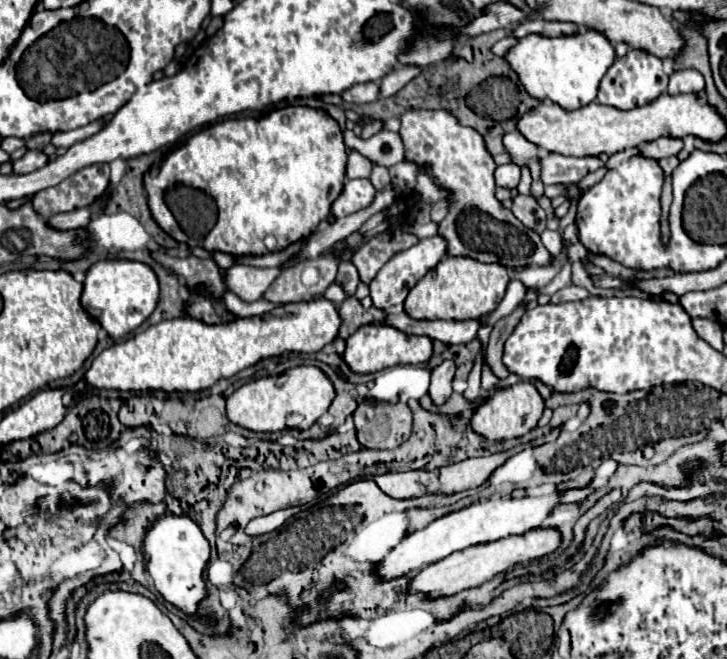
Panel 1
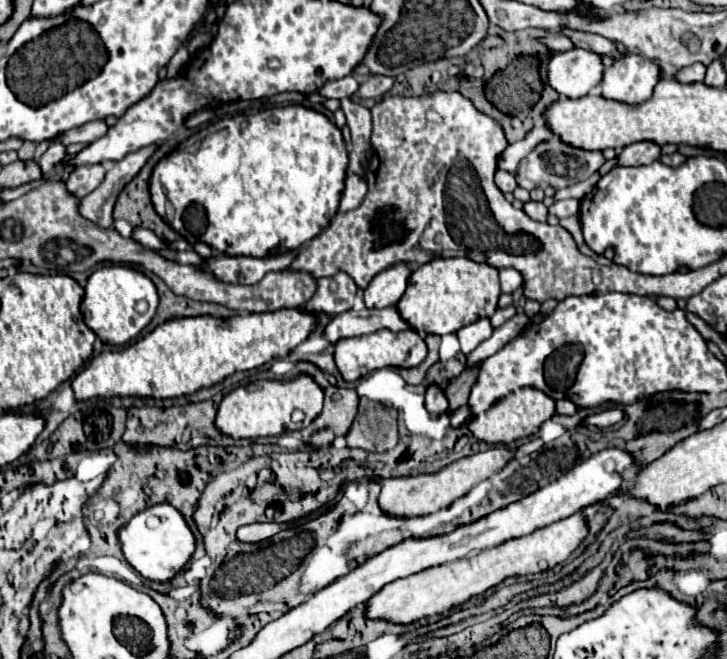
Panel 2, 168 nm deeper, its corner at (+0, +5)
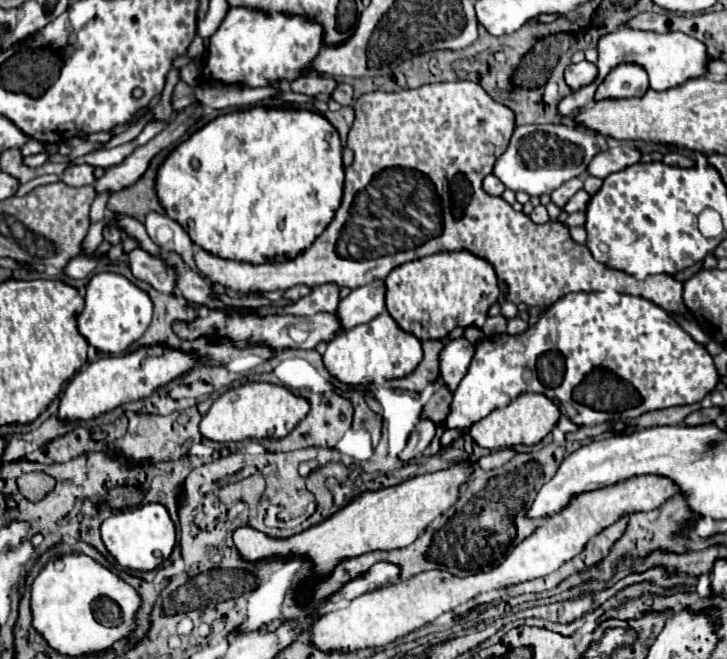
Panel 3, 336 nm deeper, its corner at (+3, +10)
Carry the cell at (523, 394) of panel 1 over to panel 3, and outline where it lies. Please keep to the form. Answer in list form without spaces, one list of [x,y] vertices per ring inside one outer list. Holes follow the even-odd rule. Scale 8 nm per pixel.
[[[524,392],[514,402],[510,402],[506,408],[496,408],[486,418],[474,422],[470,428],[470,436],[474,438],[478,446],[490,448],[490,450],[510,448],[516,444],[530,446],[530,444],[538,444],[552,430],[552,426],[556,426],[558,418],[560,418],[560,410],[550,398],[546,398],[544,394]]]

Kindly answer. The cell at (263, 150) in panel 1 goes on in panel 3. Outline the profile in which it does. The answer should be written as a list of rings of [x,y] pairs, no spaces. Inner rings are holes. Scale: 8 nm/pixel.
[[[254,106],[253,108],[232,111],[214,118],[200,130],[196,130],[188,140],[178,144],[168,158],[160,164],[158,174],[156,174],[156,192],[158,200],[164,206],[168,217],[176,220],[192,238],[194,244],[202,246],[214,256],[220,258],[230,258],[230,260],[242,260],[242,262],[252,262],[252,264],[262,264],[268,260],[274,260],[278,256],[280,260],[294,258],[302,250],[306,250],[322,232],[324,228],[332,222],[338,206],[342,199],[342,188],[344,188],[344,164],[342,164],[342,144],[336,128],[318,112],[312,110],[288,110],[288,108],[267,108]]]

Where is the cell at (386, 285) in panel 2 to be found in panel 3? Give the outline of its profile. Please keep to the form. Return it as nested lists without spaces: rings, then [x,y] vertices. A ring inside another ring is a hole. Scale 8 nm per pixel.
[[[360,286],[340,300],[336,314],[340,314],[342,326],[346,330],[366,324],[386,310],[386,286]]]

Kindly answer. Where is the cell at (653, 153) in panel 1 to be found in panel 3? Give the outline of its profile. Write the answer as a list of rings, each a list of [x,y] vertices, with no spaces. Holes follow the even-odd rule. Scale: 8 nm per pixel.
[[[616,142],[606,152],[600,152],[592,160],[592,166],[588,166],[588,174],[606,178],[612,172],[624,170],[624,168],[640,162],[640,158],[642,158],[642,154],[636,146],[632,146],[628,142]]]

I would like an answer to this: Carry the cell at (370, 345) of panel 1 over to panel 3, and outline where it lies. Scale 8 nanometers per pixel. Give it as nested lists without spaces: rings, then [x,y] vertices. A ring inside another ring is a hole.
[[[384,312],[366,324],[346,330],[344,334],[340,334],[340,338],[334,338],[326,346],[322,358],[328,372],[334,378],[338,378],[344,384],[358,386],[358,384],[368,384],[368,382],[384,382],[390,378],[402,378],[410,374],[422,360],[422,346],[414,334],[408,334],[406,330],[402,330],[396,324],[396,320],[388,312]]]

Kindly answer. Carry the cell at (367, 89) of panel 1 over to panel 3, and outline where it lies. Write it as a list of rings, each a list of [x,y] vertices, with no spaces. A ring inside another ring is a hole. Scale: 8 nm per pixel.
[[[310,74],[310,76],[298,78],[296,82],[292,82],[292,84],[290,84],[290,90],[292,90],[292,92],[302,92],[302,94],[316,96],[316,94],[320,94],[320,92],[332,94],[336,86],[338,86],[338,82],[336,82],[332,76]]]

